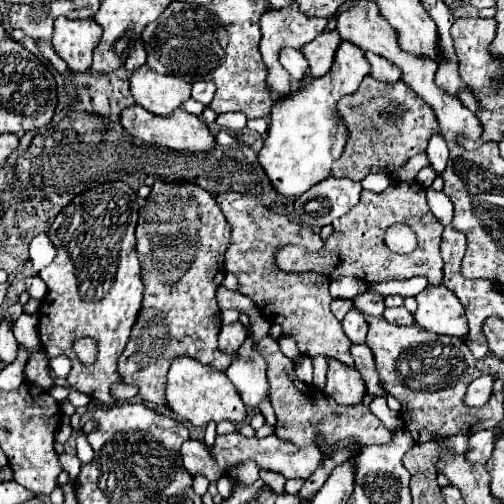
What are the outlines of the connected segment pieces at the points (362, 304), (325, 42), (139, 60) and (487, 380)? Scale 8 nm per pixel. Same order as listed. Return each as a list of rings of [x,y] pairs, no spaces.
[[[366,290],[354,302],[356,302],[354,306],[358,306],[360,310],[364,310],[370,316],[382,316],[384,312],[384,296],[376,294],[374,290]]]
[[[328,30],[328,32],[320,34],[320,38],[314,38],[312,42],[308,42],[308,46],[302,48],[302,52],[310,64],[312,76],[324,76],[330,70],[340,42],[342,42],[340,34],[336,34],[336,30]]]
[[[138,40],[136,42],[136,46],[134,46],[134,50],[130,52],[130,56],[128,56],[128,60],[126,60],[126,70],[128,72],[134,72],[136,68],[140,68],[140,66],[144,66],[146,64],[146,50],[144,50],[144,44],[142,44],[142,40]]]
[[[480,376],[476,378],[470,386],[468,386],[468,394],[466,394],[466,404],[468,406],[484,406],[492,394],[492,384],[494,378],[492,376]]]

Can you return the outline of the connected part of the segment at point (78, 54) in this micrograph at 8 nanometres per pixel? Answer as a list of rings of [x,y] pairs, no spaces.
[[[56,18],[52,46],[72,72],[88,72],[92,66],[92,52],[102,36],[100,26],[92,20]]]

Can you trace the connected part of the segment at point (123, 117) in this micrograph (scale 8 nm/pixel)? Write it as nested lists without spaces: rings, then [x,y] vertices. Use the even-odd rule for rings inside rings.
[[[134,104],[134,106],[124,108],[124,110],[120,112],[120,124],[122,124],[124,130],[126,130],[128,134],[132,134],[134,138],[140,138],[140,140],[144,140],[144,142],[148,142],[148,144],[162,146],[162,148],[184,150],[184,152],[204,152],[204,150],[208,150],[208,148],[214,146],[214,136],[212,136],[212,132],[208,130],[208,126],[206,126],[200,118],[188,114],[188,112],[182,110],[182,108],[174,110],[174,112],[168,114],[168,116],[156,116],[156,114],[148,112],[148,110],[144,110],[142,106]]]

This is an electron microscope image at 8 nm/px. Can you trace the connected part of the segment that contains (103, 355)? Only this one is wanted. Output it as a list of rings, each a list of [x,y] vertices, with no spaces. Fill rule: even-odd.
[[[106,182],[84,194],[78,194],[50,226],[50,240],[58,254],[50,266],[40,272],[48,284],[48,294],[38,310],[38,334],[48,358],[66,354],[72,360],[68,384],[104,404],[116,404],[110,386],[122,382],[116,366],[126,348],[130,330],[142,306],[140,262],[136,258],[134,228],[138,220],[138,196],[126,182]],[[76,338],[94,338],[98,358],[92,366],[80,364],[72,342]]]

